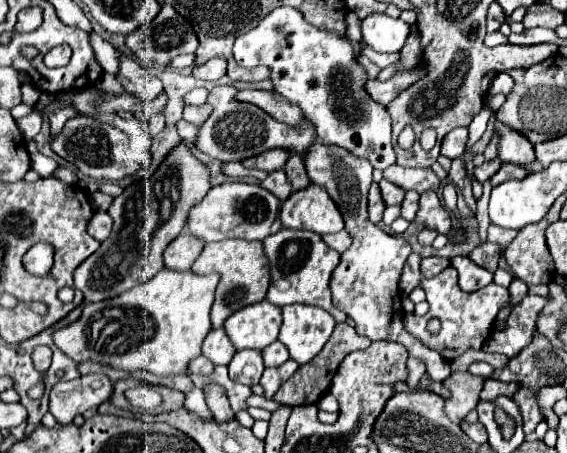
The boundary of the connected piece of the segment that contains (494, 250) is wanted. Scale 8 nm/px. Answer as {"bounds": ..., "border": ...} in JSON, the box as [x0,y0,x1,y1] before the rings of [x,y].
{"bounds":[468,243,500,273],"border":[[[482,243],[468,257],[476,265],[494,273],[498,269],[498,261],[500,261],[500,247],[496,247],[496,243]]]}

